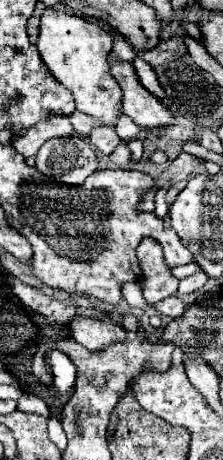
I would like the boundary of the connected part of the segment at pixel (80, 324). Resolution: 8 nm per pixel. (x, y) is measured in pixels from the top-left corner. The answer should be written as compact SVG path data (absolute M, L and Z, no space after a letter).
M79 316L71 322L71 334L75 342L89 350L103 350L113 342L125 340L125 330L119 324L87 316Z

